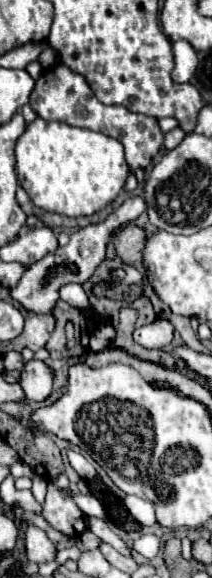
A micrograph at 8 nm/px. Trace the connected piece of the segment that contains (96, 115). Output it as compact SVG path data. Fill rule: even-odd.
M57 64L55 68L41 74L41 78L35 84L35 90L31 94L33 110L45 118L45 120L57 120L67 122L77 128L87 128L93 132L107 134L111 138L117 138L125 148L125 158L129 162L131 170L145 168L151 164L151 160L159 154L163 146L163 132L159 128L157 118L147 118L145 114L131 114L125 106L105 106L101 104L91 86L87 86L87 80L81 74L75 74L69 66Z

